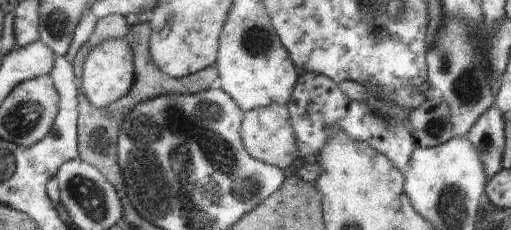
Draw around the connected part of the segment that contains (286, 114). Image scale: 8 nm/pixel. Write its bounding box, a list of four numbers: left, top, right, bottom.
[241,102,301,171]

